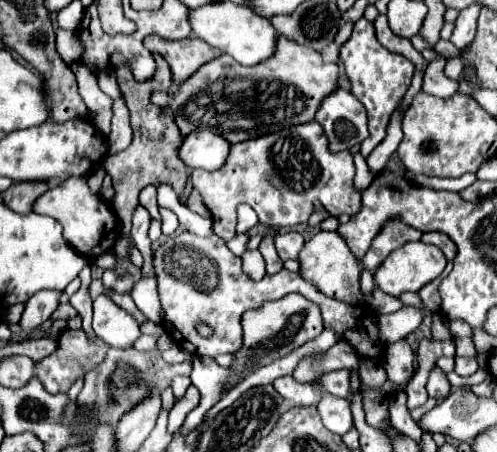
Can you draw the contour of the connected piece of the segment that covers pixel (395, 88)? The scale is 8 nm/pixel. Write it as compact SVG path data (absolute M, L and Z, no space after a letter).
M360 18L354 24L352 36L340 48L340 58L342 58L342 64L346 68L348 80L352 84L352 94L364 104L364 108L368 112L368 130L370 130L370 136L360 144L360 154L368 156L384 140L390 116L398 108L402 96L406 94L406 90L410 86L414 64L410 60L406 60L404 56L400 56L400 54L388 52L376 40L374 24L370 20L366 20L366 18Z

